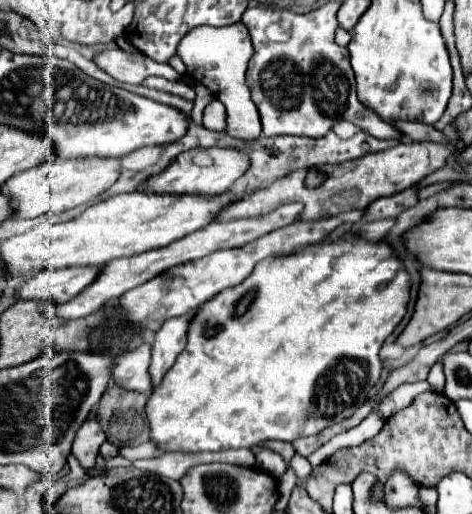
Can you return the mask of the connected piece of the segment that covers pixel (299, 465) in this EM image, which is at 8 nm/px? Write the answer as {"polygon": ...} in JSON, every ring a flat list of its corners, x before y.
{"polygon":[[294,456,290,460,290,466,292,466,292,470,296,472,298,478,308,478,310,472,312,472,312,466,308,464,308,460,304,456]]}

